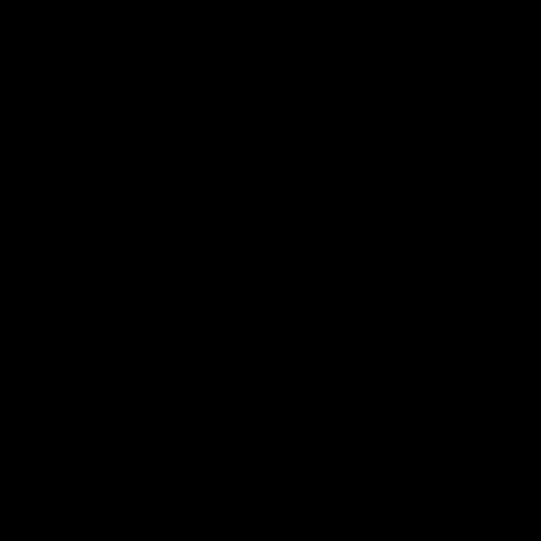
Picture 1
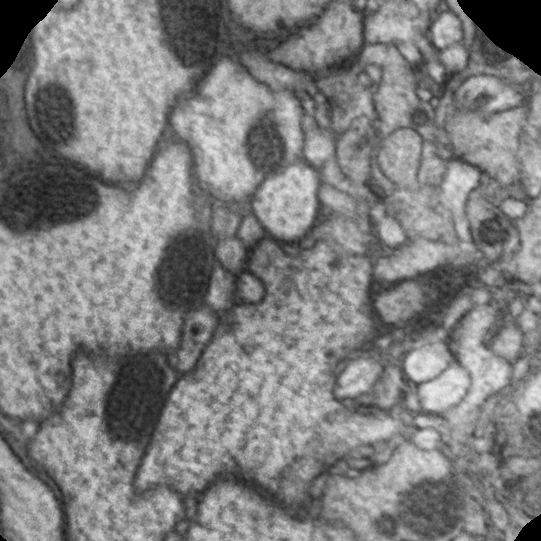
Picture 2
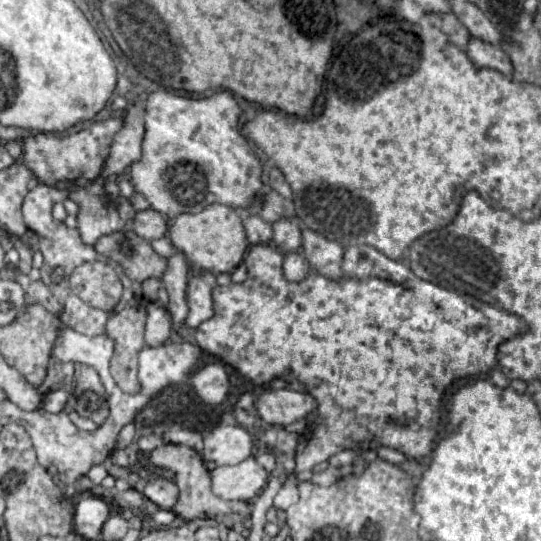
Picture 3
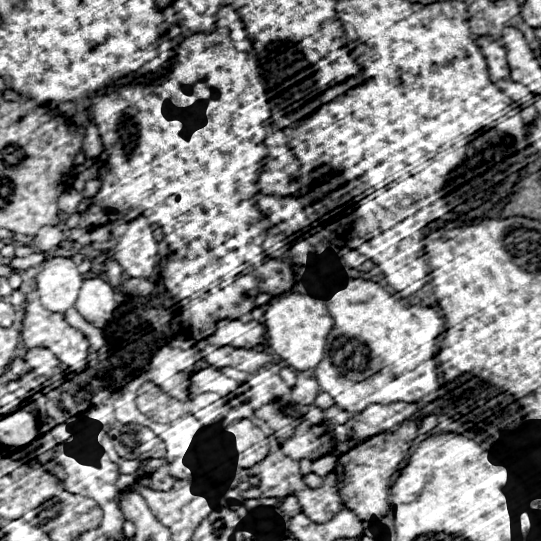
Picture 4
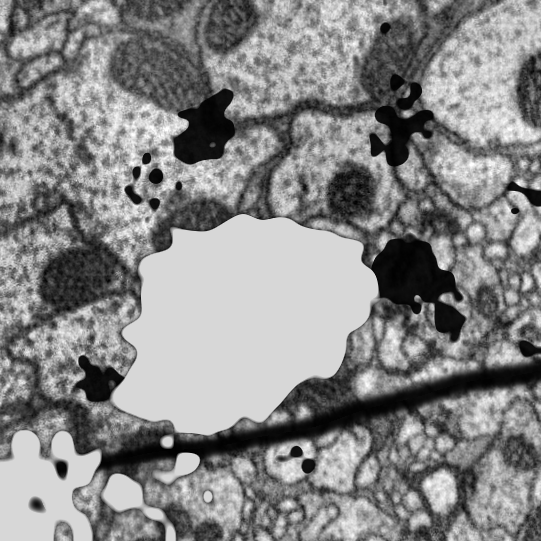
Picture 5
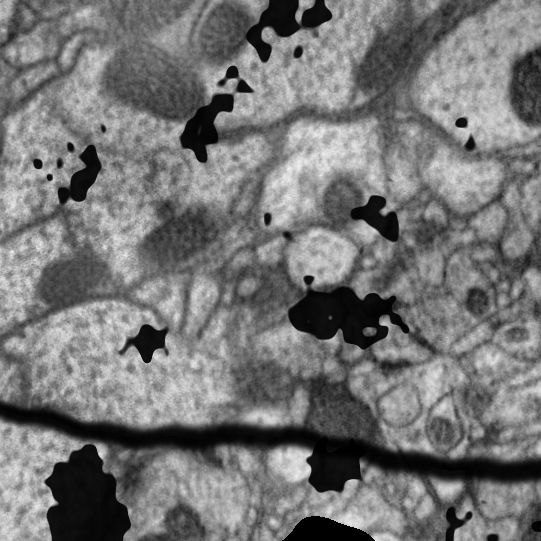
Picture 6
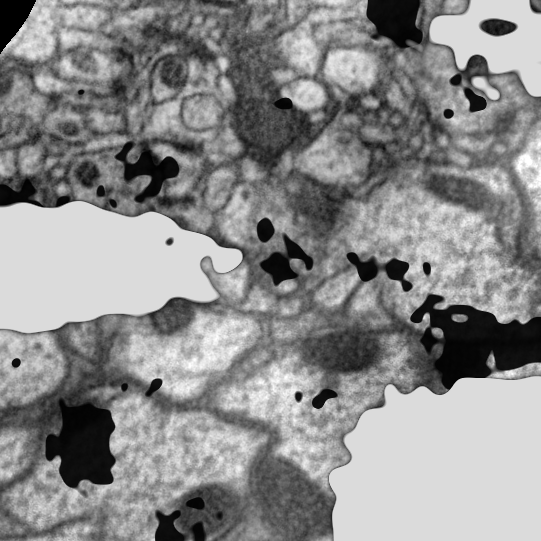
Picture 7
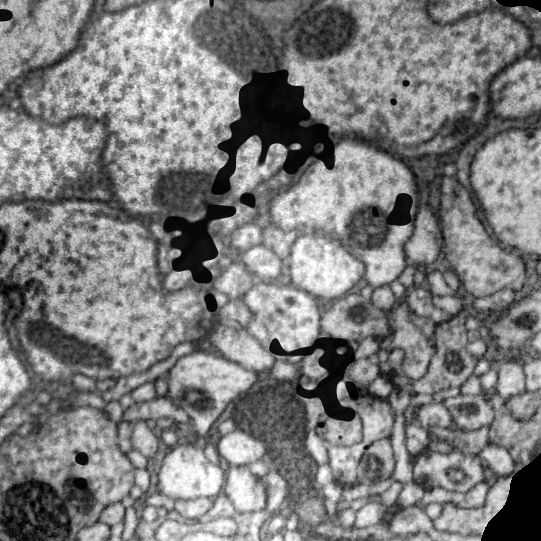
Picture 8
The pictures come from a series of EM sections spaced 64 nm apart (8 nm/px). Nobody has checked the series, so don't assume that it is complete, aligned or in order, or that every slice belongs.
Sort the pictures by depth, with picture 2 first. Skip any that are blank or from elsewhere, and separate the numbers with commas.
2, 3, 4, 5, 6, 7, 8

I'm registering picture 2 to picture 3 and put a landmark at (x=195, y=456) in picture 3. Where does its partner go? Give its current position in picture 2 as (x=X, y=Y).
(x=456, y=344)

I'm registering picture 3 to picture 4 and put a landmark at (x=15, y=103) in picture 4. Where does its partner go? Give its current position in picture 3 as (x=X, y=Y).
(x=420, y=536)

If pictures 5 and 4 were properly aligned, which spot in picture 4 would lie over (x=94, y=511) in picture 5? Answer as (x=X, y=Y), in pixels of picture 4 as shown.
(x=25, y=80)

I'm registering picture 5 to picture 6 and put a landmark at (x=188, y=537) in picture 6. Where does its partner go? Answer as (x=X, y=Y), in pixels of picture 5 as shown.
(x=182, y=539)

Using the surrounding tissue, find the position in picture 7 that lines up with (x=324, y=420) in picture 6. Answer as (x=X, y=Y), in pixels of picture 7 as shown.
(x=274, y=133)

